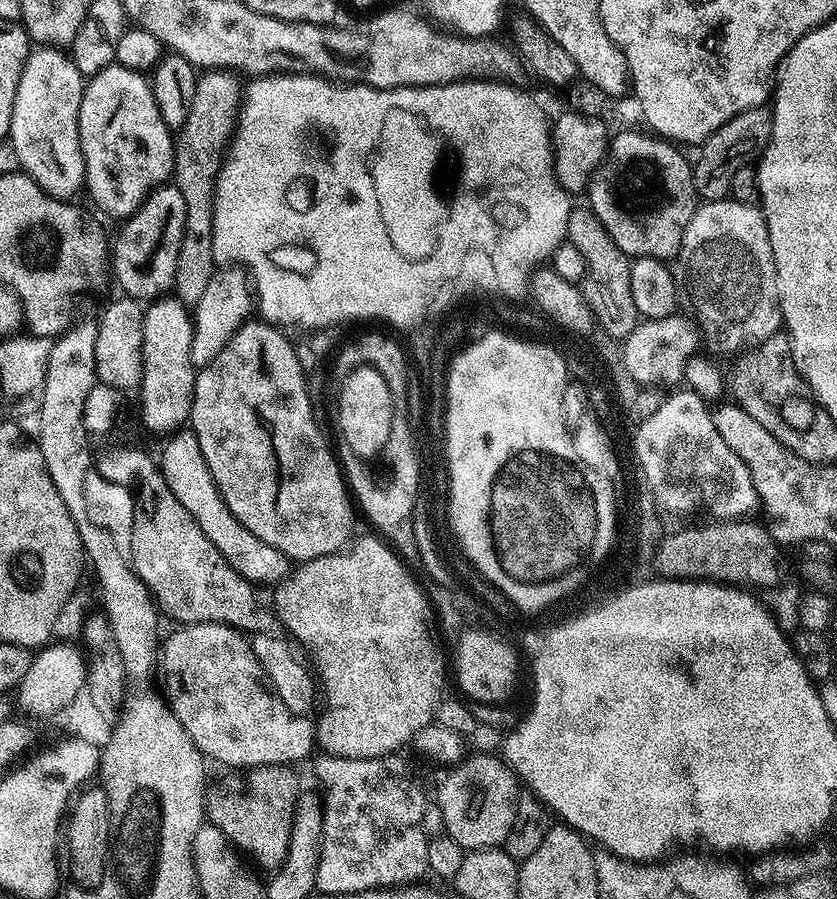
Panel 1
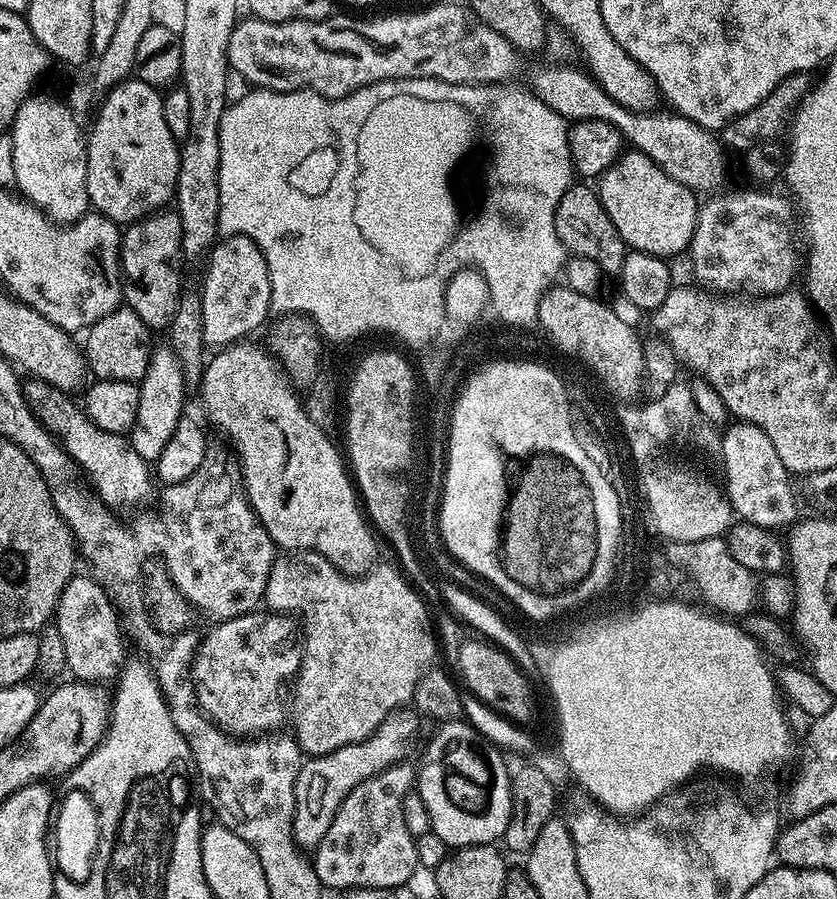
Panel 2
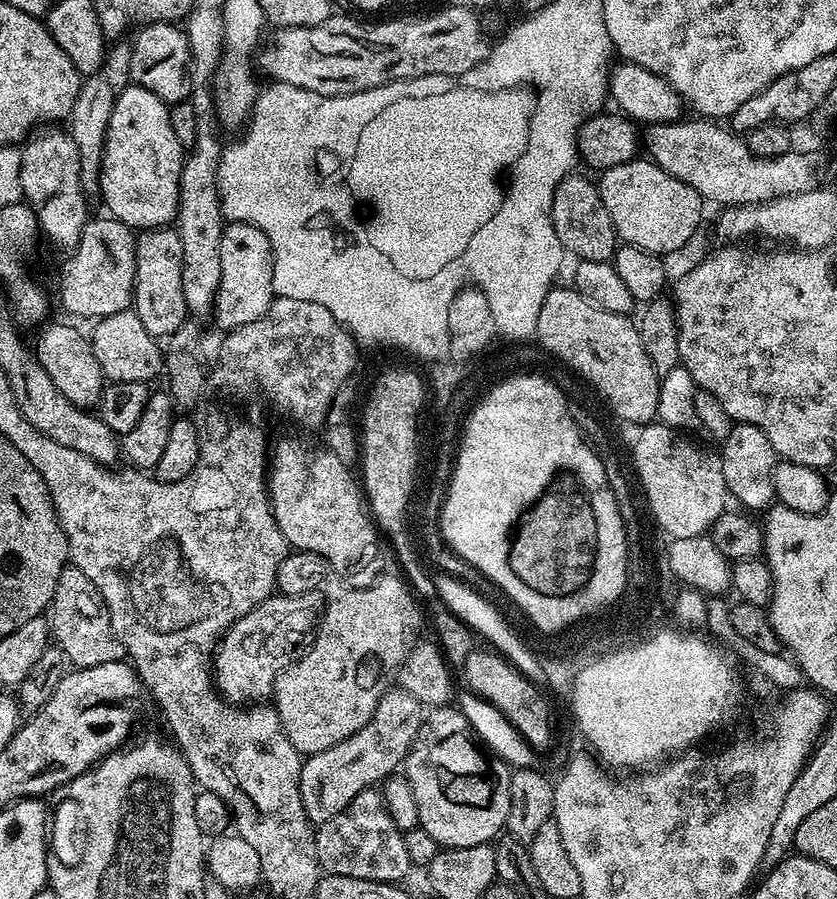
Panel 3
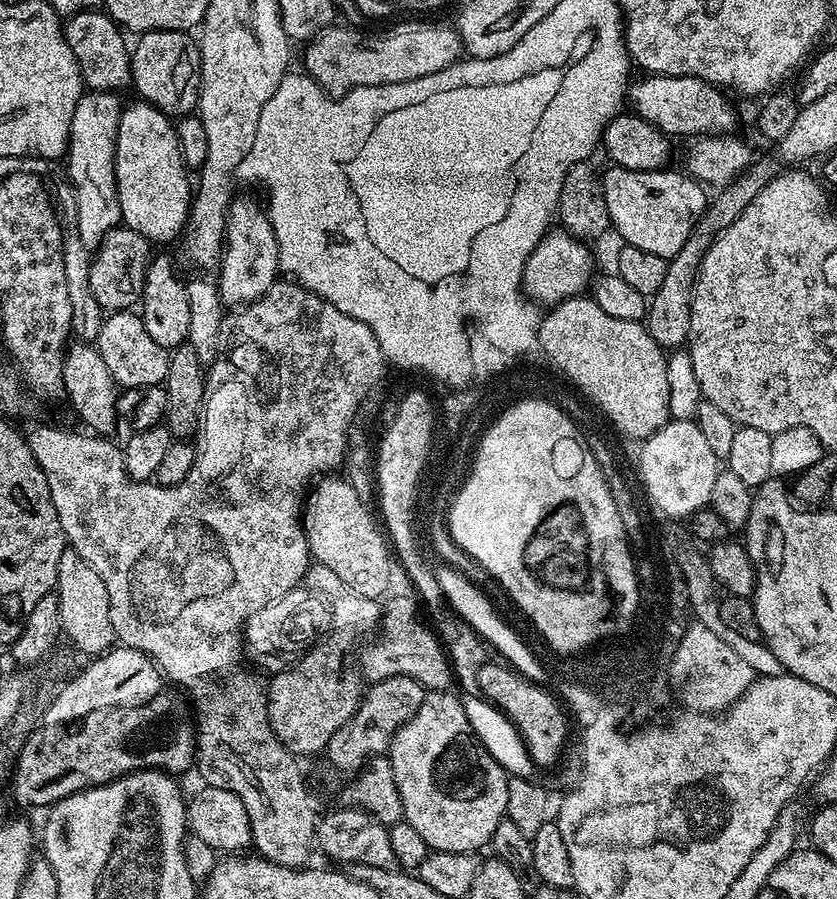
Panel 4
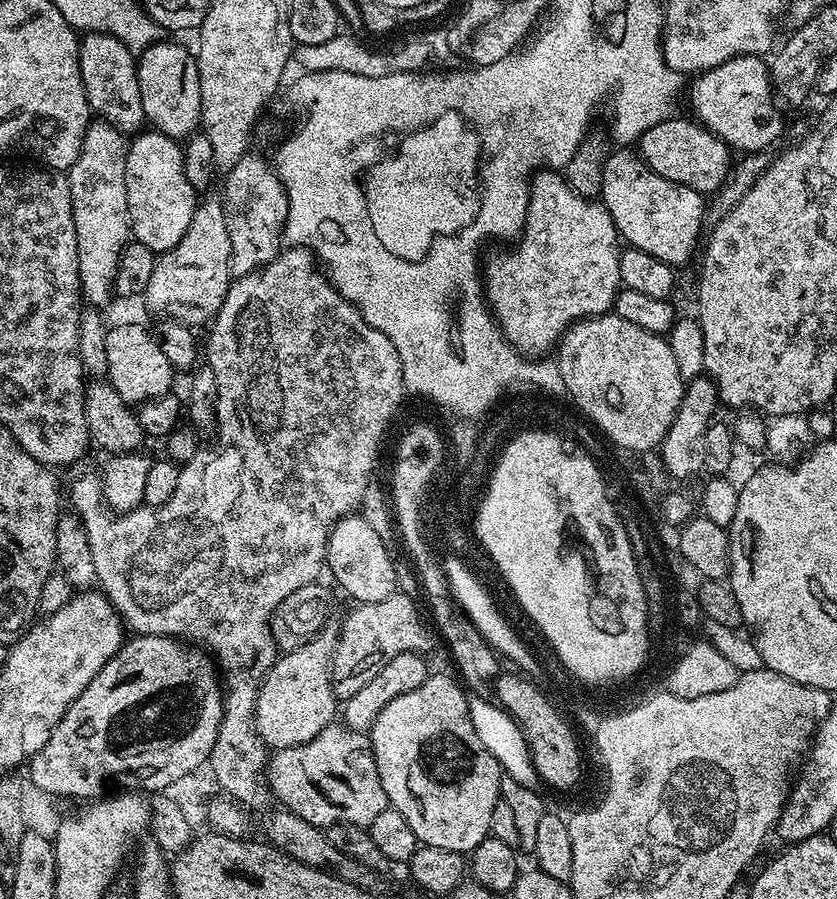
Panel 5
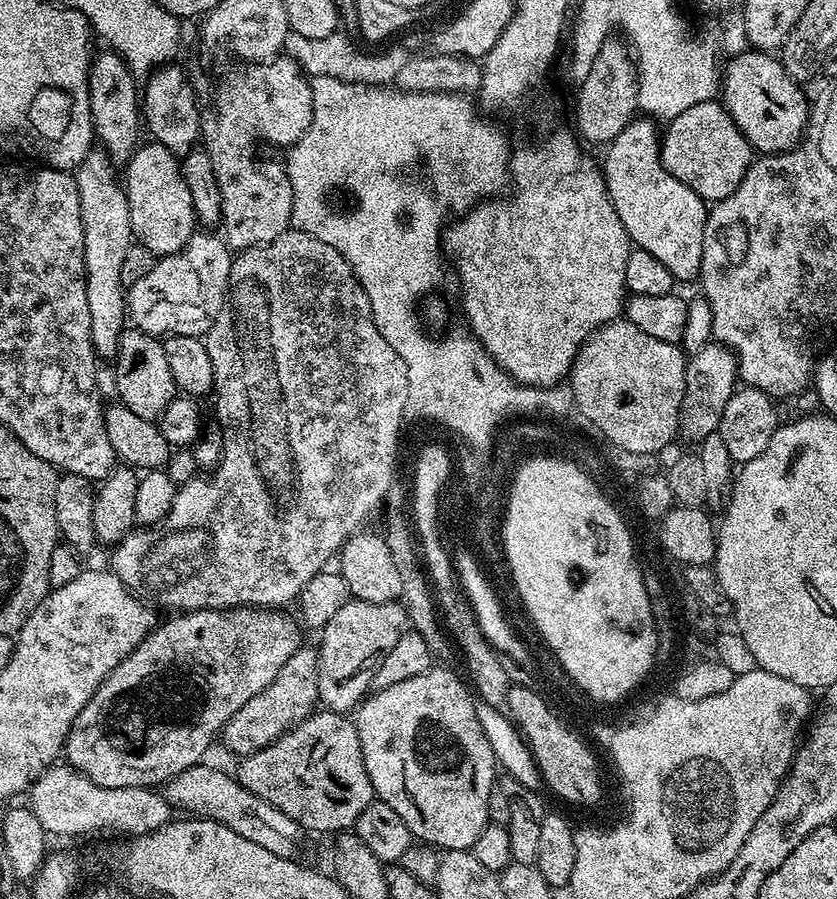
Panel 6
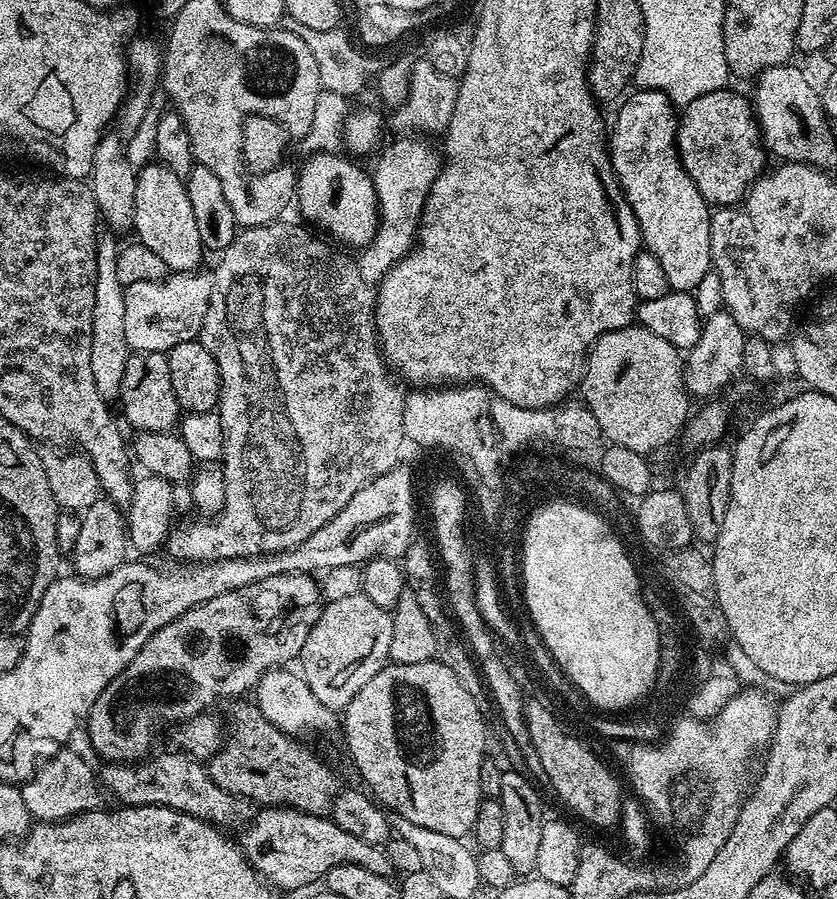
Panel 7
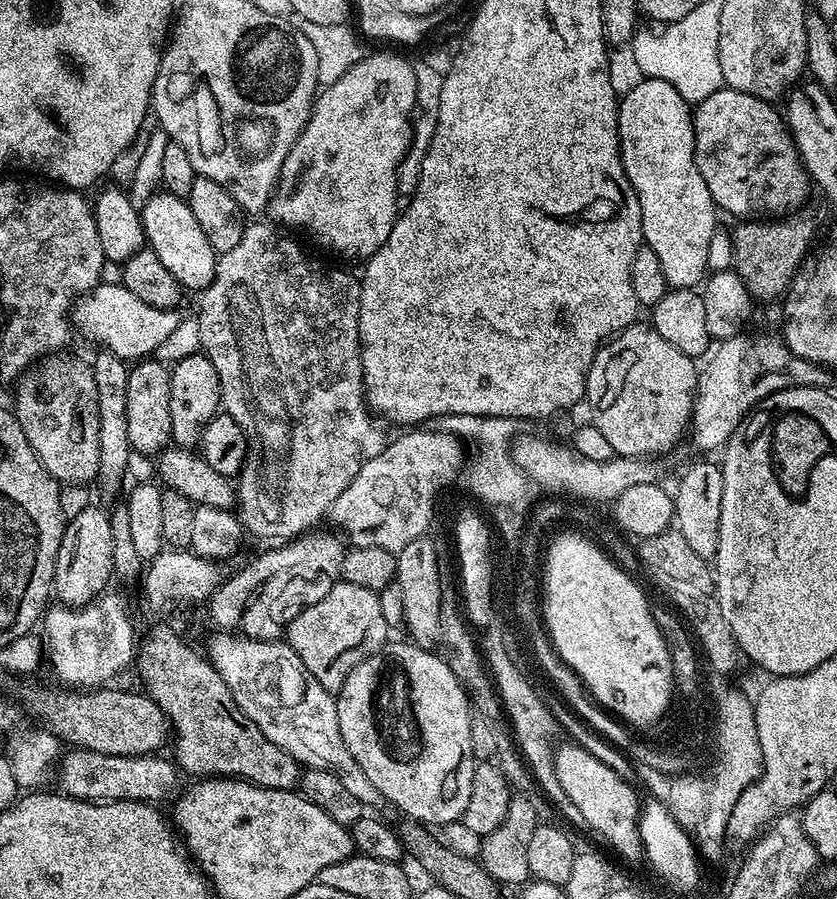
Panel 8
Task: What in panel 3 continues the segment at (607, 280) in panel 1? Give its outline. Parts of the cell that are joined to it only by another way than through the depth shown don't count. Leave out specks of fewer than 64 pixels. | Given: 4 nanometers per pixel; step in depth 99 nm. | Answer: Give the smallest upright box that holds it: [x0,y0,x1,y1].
[552,172,618,261]

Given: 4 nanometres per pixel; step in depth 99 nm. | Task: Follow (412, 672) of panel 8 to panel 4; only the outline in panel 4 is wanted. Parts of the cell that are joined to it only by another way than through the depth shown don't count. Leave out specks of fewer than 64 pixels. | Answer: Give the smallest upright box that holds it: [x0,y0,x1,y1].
[387,692,509,852]

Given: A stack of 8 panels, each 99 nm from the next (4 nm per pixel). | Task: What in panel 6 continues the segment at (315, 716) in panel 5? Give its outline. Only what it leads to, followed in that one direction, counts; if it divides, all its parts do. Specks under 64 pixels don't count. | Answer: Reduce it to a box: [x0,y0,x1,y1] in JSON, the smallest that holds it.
[222,646,320,758]

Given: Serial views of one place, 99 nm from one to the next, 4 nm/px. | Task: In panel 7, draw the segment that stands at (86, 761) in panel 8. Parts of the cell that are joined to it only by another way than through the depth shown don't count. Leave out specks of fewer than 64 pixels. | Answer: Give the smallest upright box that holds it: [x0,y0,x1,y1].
[98,750,253,826]

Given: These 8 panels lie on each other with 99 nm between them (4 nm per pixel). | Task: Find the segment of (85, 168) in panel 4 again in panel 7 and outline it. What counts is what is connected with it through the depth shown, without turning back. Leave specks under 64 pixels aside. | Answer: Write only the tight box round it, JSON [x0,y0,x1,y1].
[90,235,130,402]

